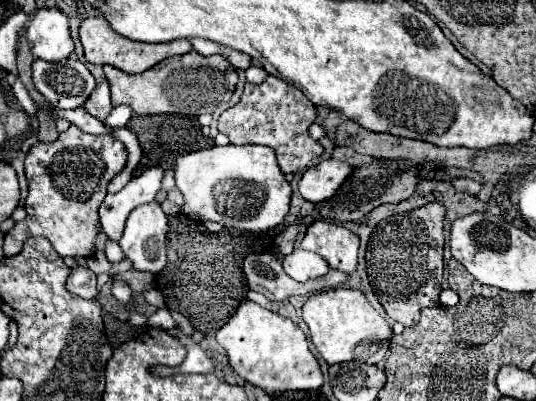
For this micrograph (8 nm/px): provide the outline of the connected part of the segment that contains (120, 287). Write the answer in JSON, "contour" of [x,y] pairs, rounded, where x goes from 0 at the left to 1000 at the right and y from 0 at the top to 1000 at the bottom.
{"contour":[[[211,703],[211,738],[226,753],[244,753],[244,718],[233,703]]]}

